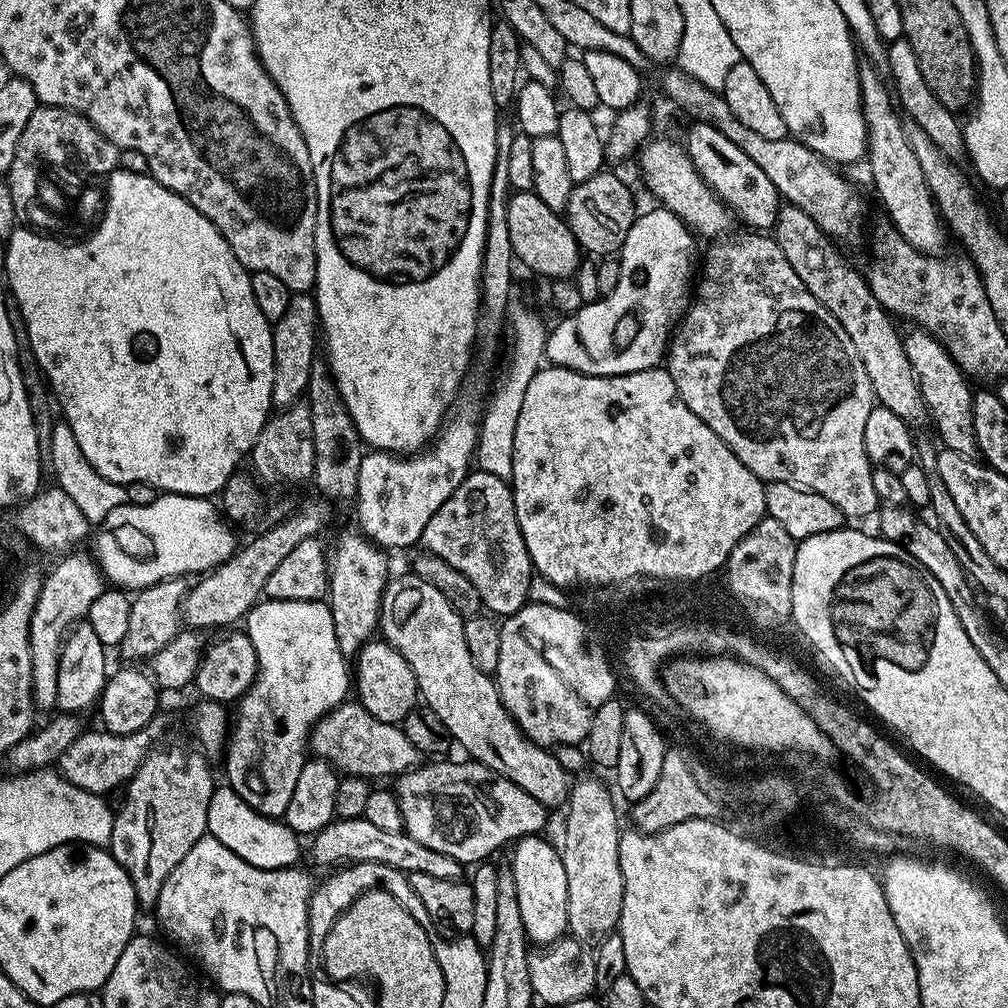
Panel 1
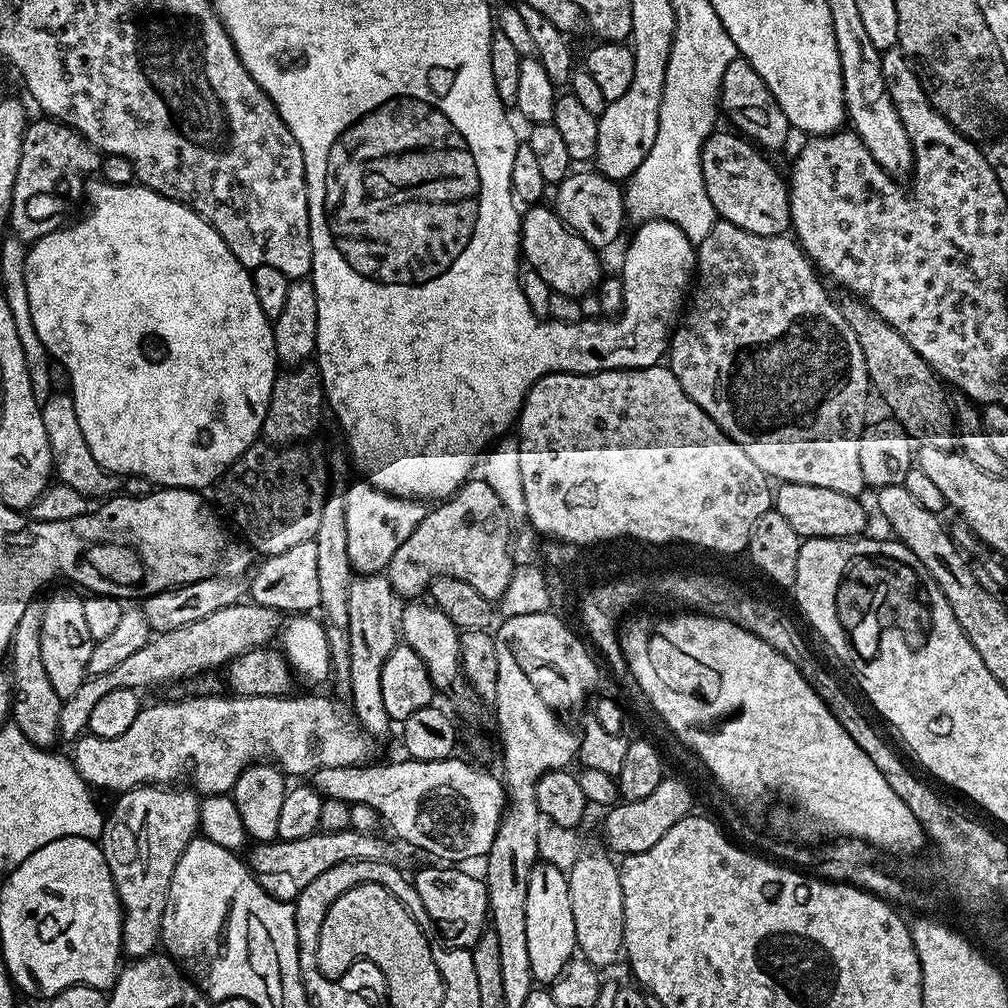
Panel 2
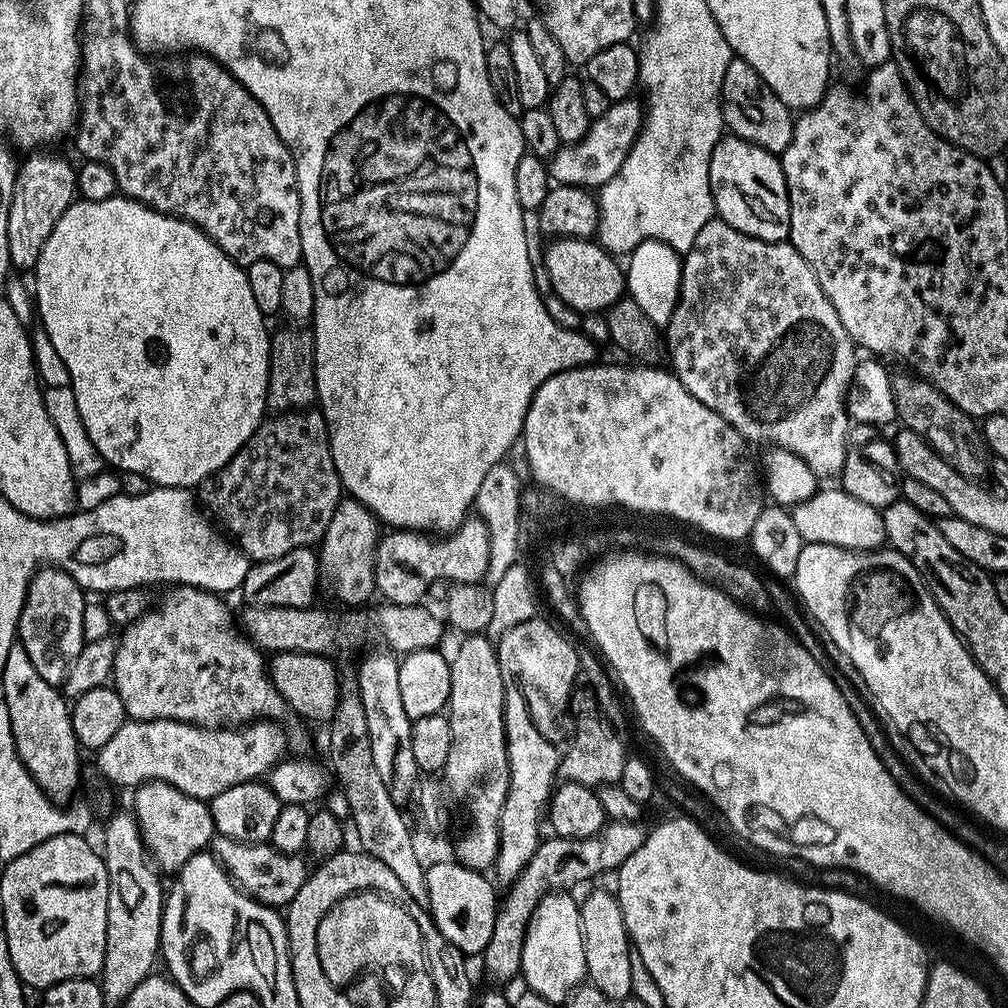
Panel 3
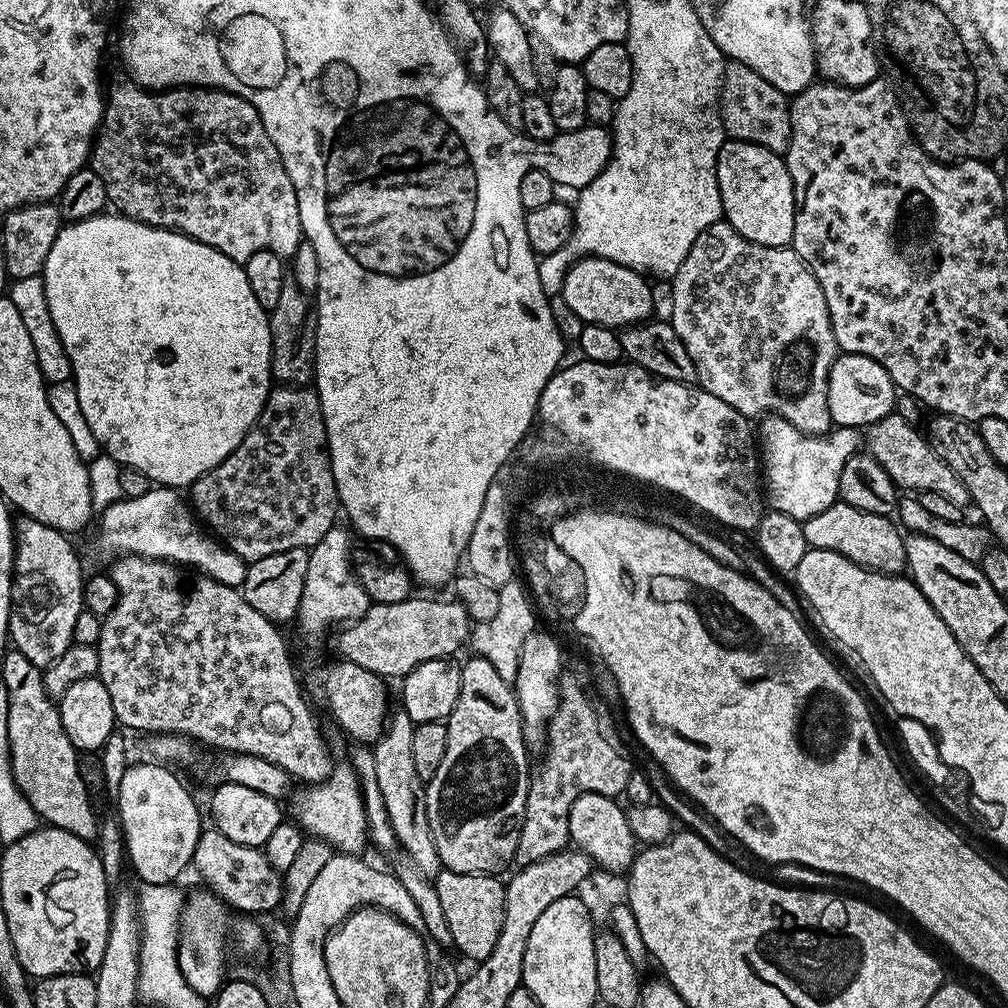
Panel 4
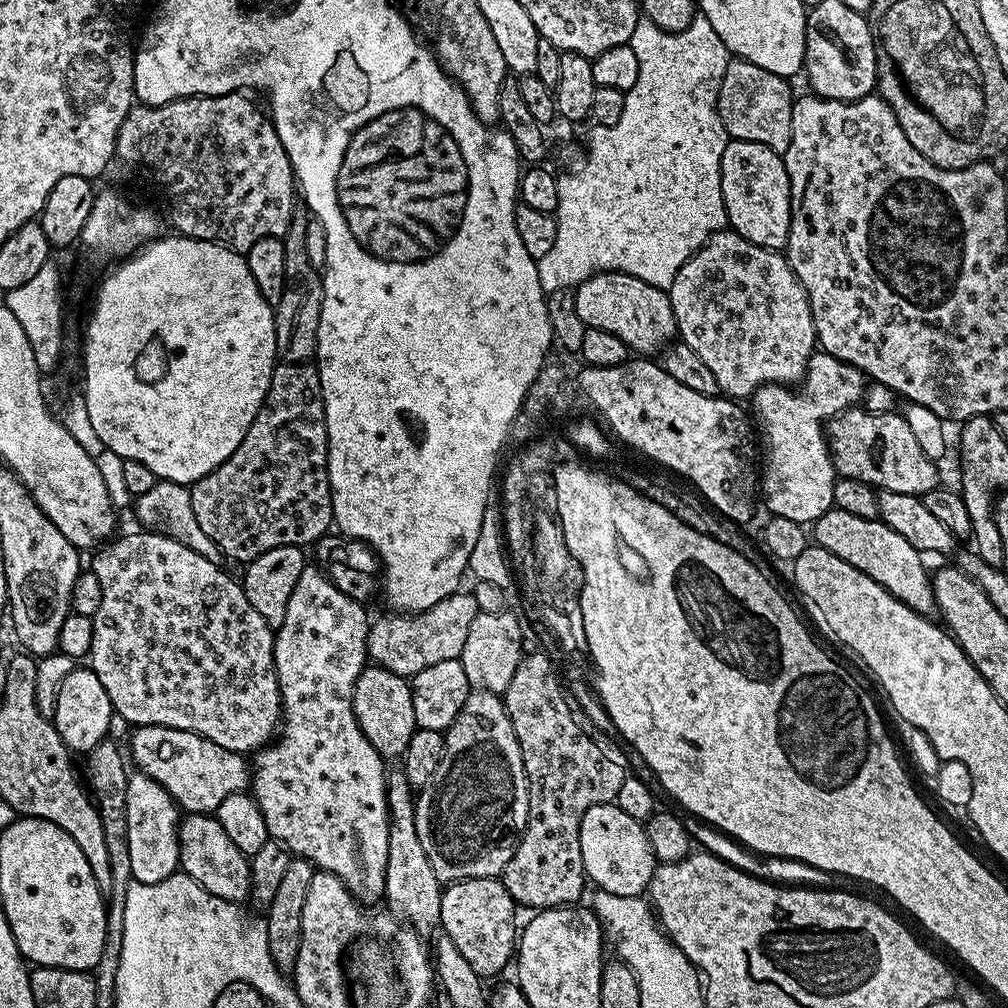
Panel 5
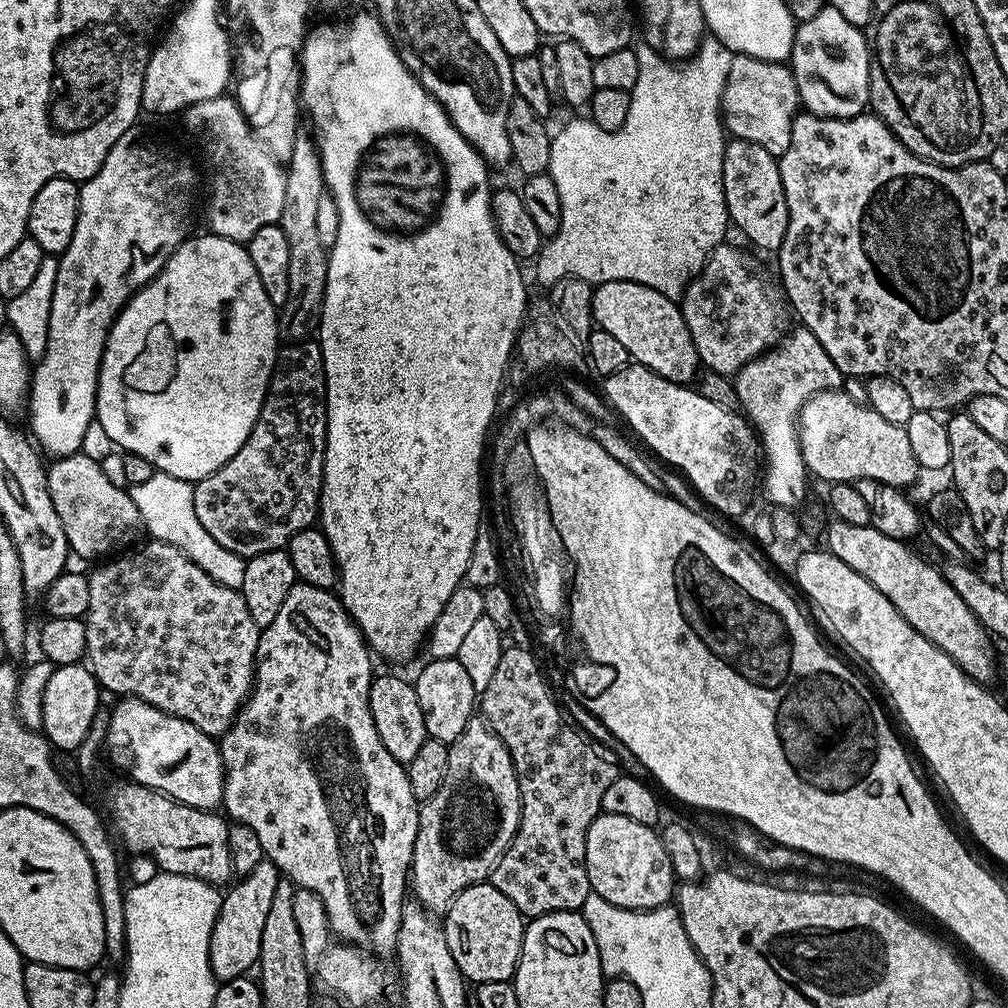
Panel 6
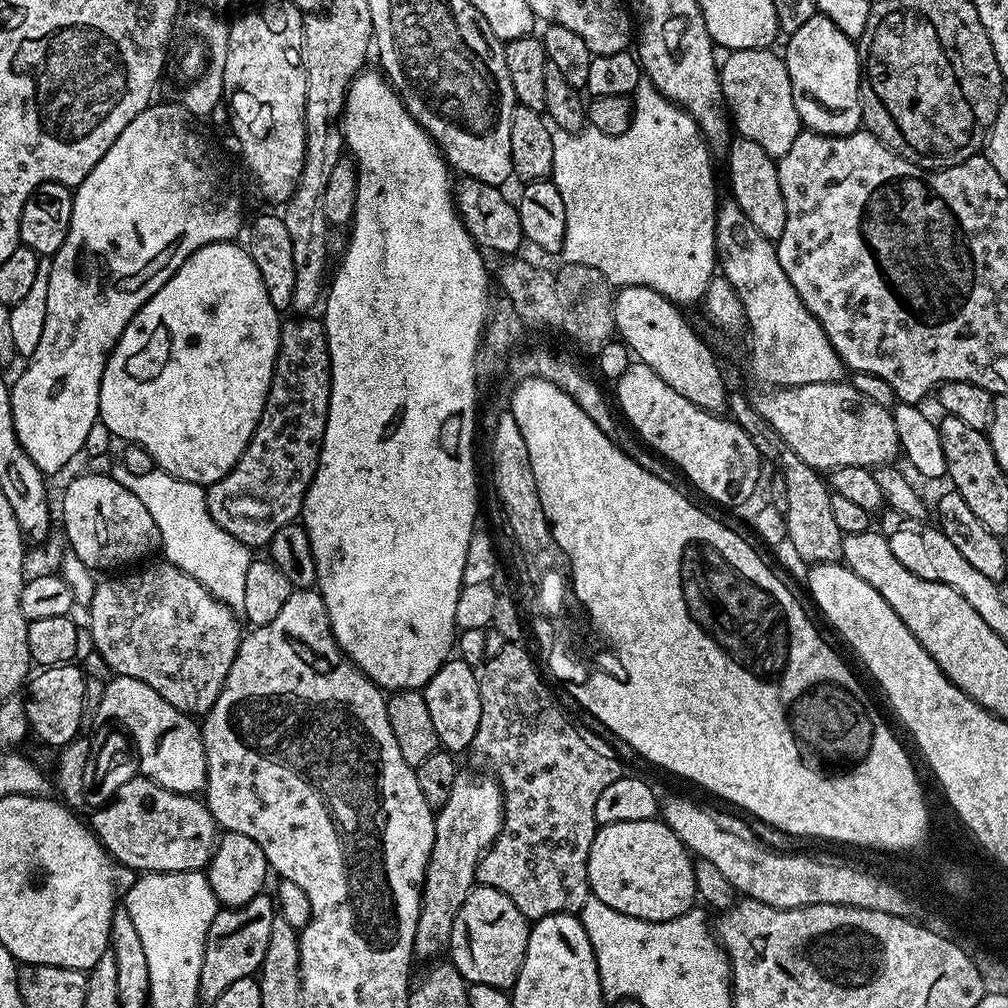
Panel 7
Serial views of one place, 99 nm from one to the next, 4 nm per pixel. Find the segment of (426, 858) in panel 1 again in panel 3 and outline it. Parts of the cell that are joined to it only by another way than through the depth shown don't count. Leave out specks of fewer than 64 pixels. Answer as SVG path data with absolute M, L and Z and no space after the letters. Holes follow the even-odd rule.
M214 835L210 843L210 851L231 876L240 891L251 896L260 904L267 904L269 908L283 909L302 890L302 882L306 882L310 871L310 864L303 855L291 856L279 852L271 843L243 844L232 840L229 836Z

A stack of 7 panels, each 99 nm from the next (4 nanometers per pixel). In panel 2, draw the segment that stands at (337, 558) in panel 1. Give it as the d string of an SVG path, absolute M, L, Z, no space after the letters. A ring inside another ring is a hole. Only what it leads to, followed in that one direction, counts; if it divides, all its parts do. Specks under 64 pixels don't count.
M357 575L350 590L350 708L361 727L369 736L379 738L393 727L394 722L388 717L382 674L386 658L395 650L398 643L398 608L392 603L398 600L393 592L387 575Z

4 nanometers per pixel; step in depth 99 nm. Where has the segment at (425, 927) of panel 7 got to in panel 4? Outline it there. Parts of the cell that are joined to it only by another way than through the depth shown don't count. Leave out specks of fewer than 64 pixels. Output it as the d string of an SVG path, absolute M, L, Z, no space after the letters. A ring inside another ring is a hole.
M473 655L472 660L463 661L460 670L460 693L454 710L448 715L448 741L446 742L446 755L442 758L442 766L438 766L438 774L426 782L424 801L426 802L426 818L430 824L430 834L434 838L434 850L438 850L438 858L441 865L449 872L461 872L462 874L500 874L500 871L516 858L516 847L520 837L520 822L524 818L524 807L528 797L528 785L530 783L530 768L528 772L529 745L524 742L524 721L520 718L520 703L516 700L513 687L494 670L494 666L483 657Z

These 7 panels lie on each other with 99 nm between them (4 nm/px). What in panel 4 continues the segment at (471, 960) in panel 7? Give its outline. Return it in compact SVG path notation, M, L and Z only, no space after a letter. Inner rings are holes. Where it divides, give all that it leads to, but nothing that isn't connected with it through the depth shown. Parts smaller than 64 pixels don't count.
M442 870L434 878L438 890L438 902L442 902L442 911L450 925L450 934L455 951L469 956L472 962L485 960L498 942L498 930L502 930L504 917L504 884L495 875L462 874Z

